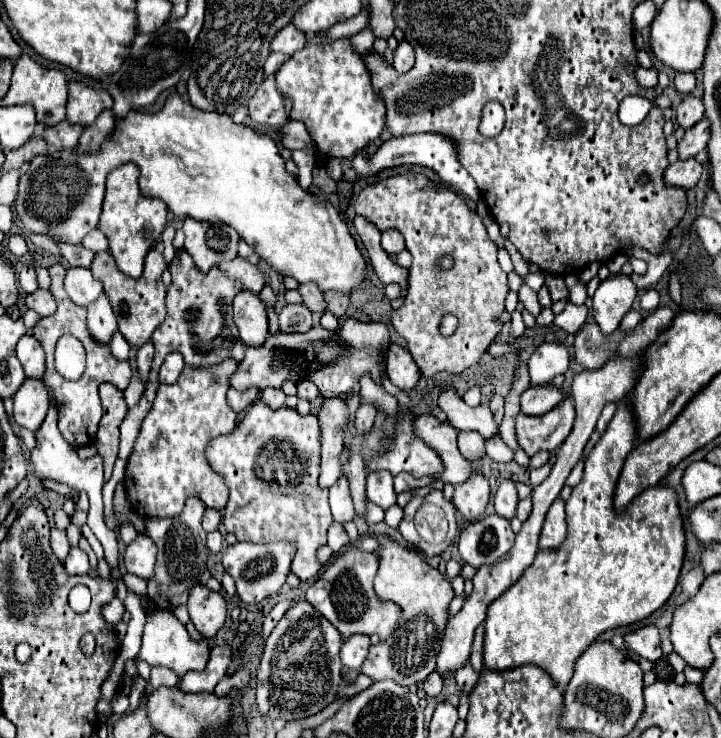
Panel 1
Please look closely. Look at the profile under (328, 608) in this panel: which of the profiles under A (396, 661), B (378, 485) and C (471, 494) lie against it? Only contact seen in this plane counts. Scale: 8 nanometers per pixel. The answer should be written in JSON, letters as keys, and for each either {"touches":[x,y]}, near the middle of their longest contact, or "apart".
{"A":{"touches":[384,601]},"B":"apart","C":"apart"}

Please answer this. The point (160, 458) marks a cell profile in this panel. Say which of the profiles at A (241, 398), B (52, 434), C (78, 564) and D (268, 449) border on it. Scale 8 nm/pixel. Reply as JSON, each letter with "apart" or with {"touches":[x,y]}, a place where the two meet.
{"A":{"touches":[228,402]},"B":"apart","C":"apart","D":{"touches":[215,469]}}

